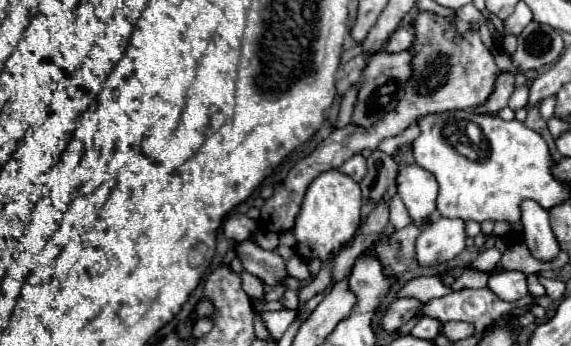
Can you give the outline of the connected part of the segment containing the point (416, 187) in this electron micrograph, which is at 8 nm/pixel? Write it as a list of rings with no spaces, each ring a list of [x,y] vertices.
[[[404,165],[398,171],[396,181],[398,181],[398,195],[402,197],[412,217],[412,223],[422,227],[436,211],[438,183],[434,175],[418,165]]]

